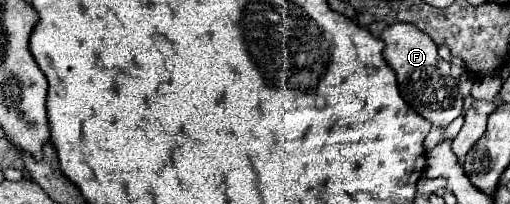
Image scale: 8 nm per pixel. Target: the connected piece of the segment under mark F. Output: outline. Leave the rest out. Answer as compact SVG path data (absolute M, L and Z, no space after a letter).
M397 23L389 25L383 31L381 39L385 41L383 57L395 71L399 91L409 107L413 107L433 125L449 125L455 117L463 113L463 97L457 89L457 79L451 77L449 63L439 59L437 45L423 31L419 31L411 23Z

